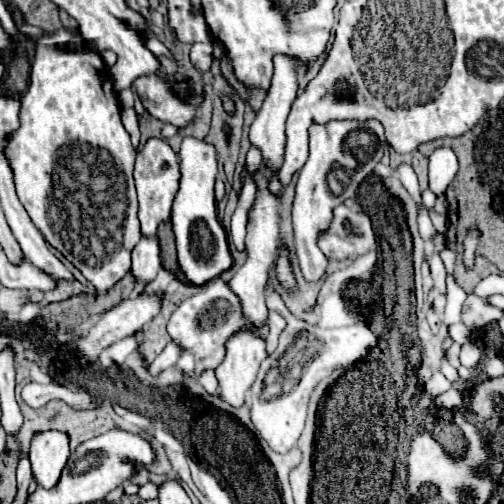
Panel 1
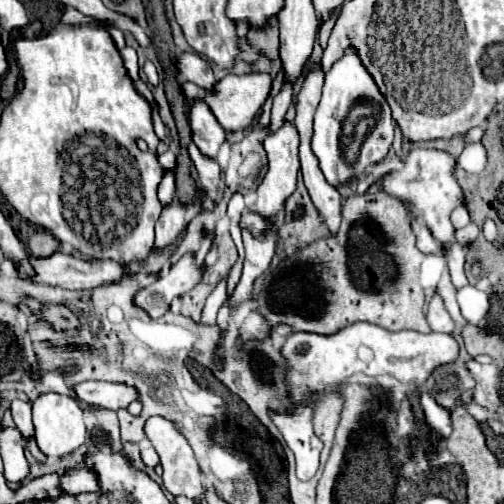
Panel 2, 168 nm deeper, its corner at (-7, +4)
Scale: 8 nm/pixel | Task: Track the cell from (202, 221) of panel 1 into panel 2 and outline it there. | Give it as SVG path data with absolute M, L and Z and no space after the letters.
M195 100L191 104L189 124L191 124L191 132L193 132L193 142L199 146L199 150L205 156L215 158L219 152L219 146L225 140L225 130L215 120L213 112L209 110L209 106L203 100Z

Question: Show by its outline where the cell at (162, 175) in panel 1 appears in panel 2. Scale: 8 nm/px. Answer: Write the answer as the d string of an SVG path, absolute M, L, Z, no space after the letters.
M165 172L163 174L163 182L159 186L159 200L163 204L169 204L175 196L175 180L173 180L173 172Z

